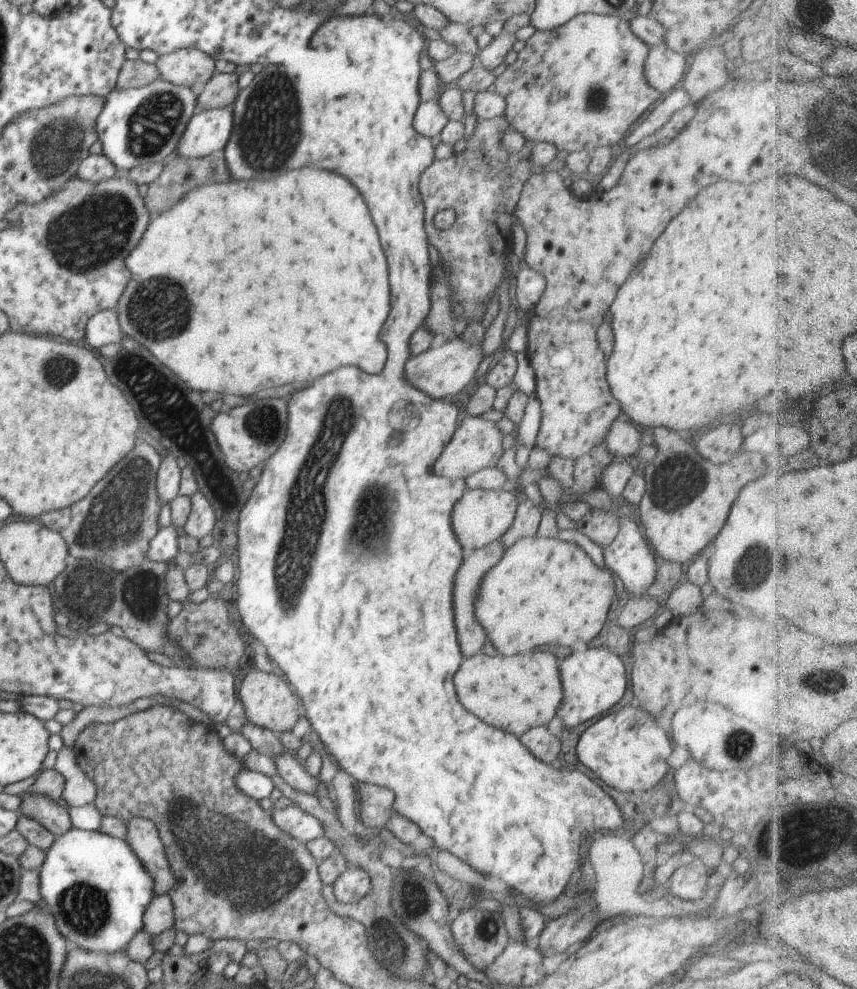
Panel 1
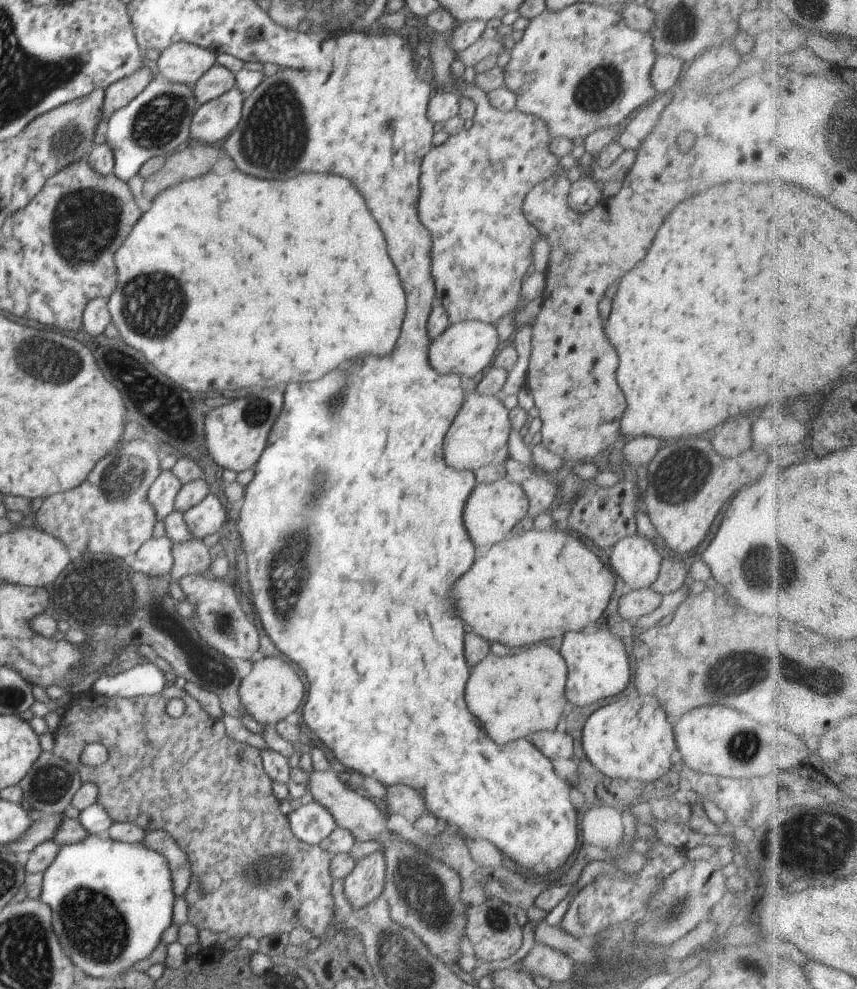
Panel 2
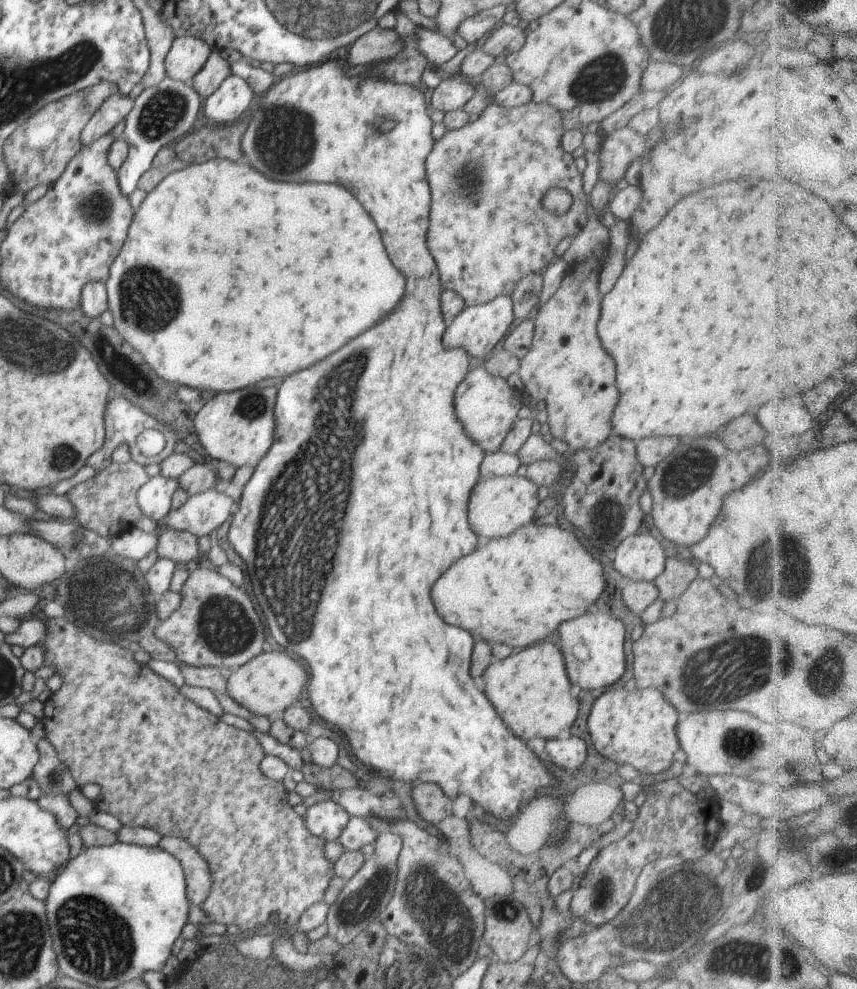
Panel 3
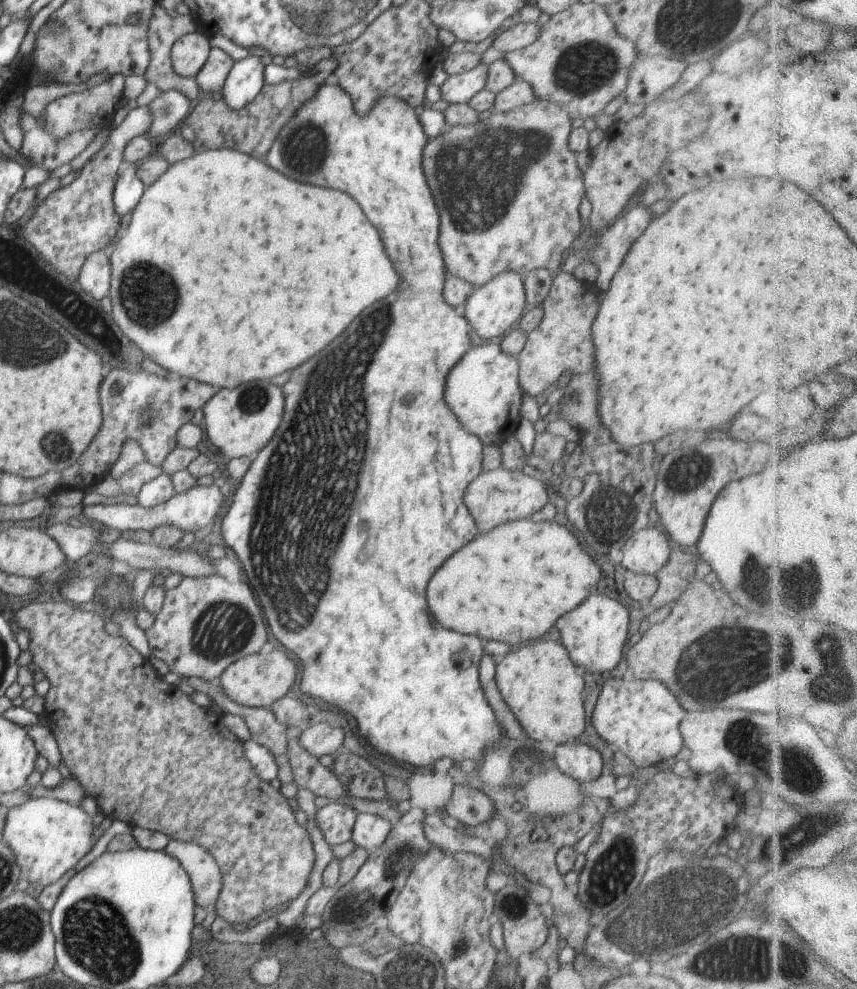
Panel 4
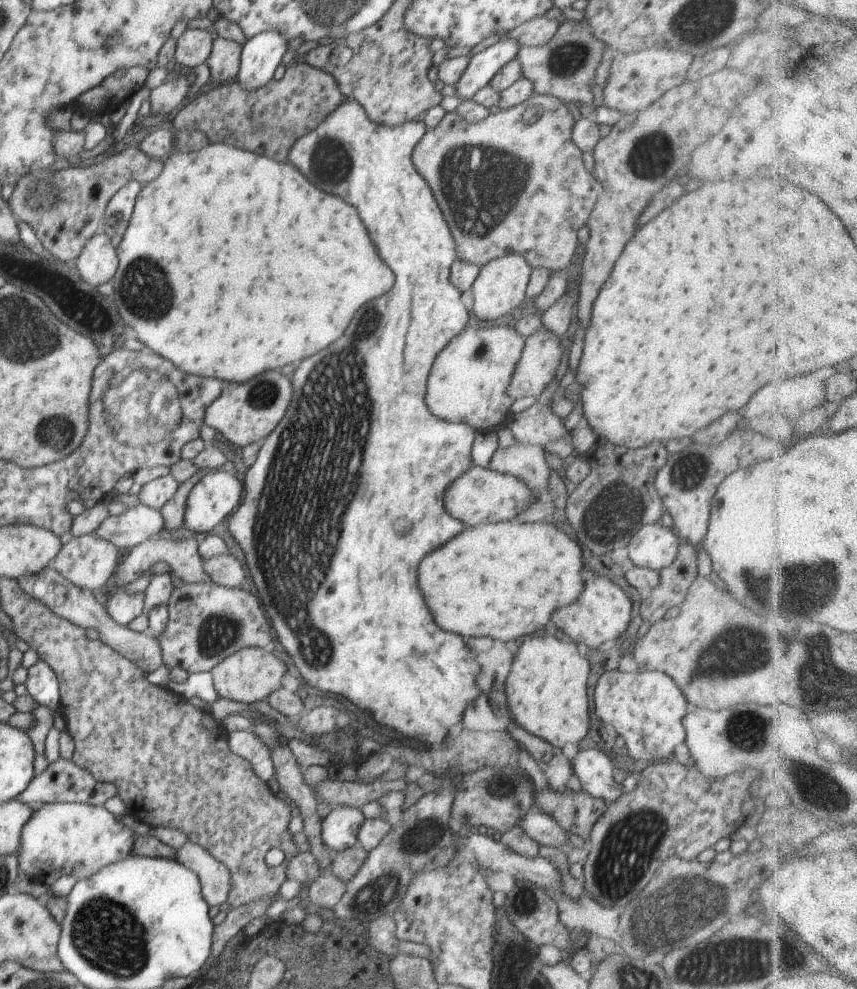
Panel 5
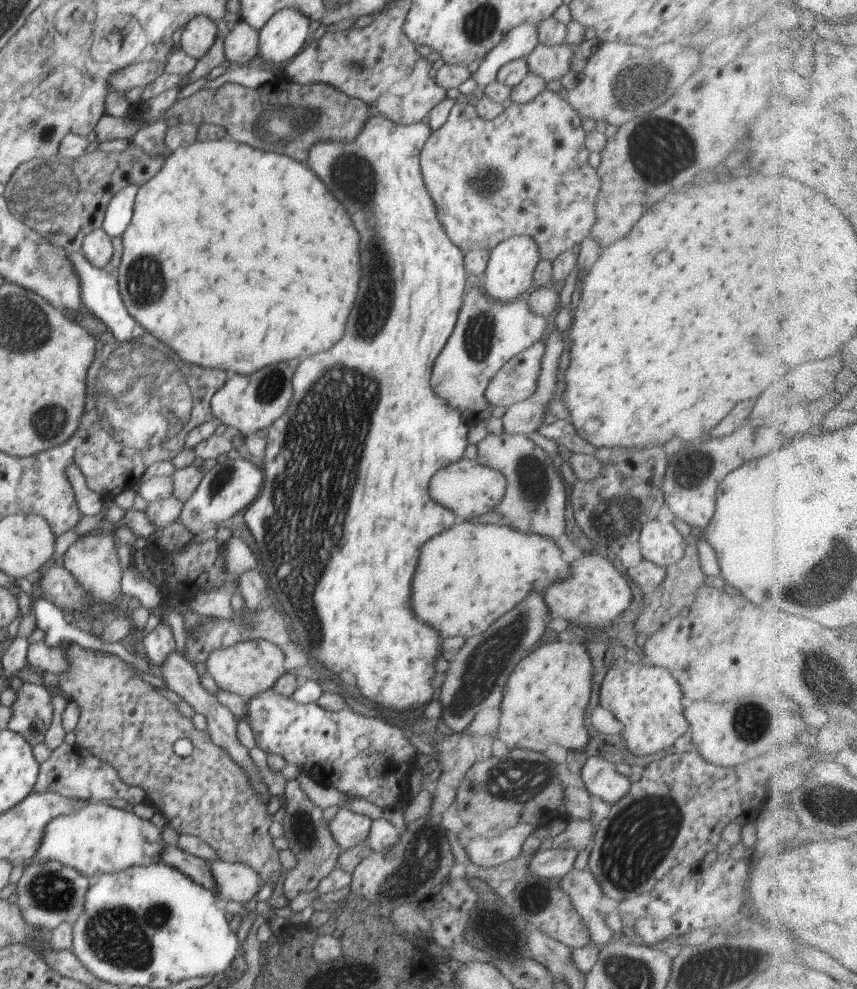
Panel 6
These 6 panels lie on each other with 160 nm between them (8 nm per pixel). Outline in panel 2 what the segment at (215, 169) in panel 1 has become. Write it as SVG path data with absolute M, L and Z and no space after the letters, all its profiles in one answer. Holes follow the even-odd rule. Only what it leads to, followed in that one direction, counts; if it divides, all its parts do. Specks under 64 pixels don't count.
M209 145L181 147L166 158L164 166L158 172L145 180L144 204L151 203L164 189L208 174L221 157L220 152L220 148Z

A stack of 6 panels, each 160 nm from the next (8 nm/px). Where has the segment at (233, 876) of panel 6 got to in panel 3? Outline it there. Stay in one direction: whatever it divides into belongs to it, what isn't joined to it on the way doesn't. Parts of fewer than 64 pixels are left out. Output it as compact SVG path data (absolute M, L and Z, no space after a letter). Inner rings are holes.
M163 834L159 848L180 862L184 872L188 901L190 905L201 907L210 896L214 884L206 858L198 852L196 846L192 846L182 837Z

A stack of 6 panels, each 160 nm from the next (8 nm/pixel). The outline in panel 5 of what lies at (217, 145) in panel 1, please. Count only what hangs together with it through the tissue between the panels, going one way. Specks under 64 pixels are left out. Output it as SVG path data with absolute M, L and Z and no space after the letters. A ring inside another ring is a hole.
M276 30L247 39L241 52L236 83L246 91L265 87L273 79L278 65L285 61L288 42Z

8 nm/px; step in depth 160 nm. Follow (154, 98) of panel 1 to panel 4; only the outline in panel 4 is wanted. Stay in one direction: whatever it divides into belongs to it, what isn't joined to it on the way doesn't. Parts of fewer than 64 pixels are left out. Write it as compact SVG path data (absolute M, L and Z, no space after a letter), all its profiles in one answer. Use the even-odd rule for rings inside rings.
M178 89L162 91L148 106L152 124L146 136L152 139L156 146L175 132L178 124L181 124L192 110L191 101ZM130 163L123 166L116 180L113 191L113 204L120 220L136 208L146 188L142 180L139 180L136 176L140 163Z

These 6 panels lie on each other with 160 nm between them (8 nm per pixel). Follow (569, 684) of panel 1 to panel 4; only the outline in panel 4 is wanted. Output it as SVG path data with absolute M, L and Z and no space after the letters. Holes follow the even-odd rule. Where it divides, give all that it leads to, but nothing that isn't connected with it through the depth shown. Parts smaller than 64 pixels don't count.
M590 594L575 610L562 616L555 626L572 662L584 670L600 674L614 670L622 658L623 646L628 642L629 612L630 606L624 599L613 600L608 596ZM608 678L594 708L592 724L597 735L624 752L631 763L642 768L654 764L659 768L682 749L679 725L685 716L686 710L681 708L678 698L658 680Z

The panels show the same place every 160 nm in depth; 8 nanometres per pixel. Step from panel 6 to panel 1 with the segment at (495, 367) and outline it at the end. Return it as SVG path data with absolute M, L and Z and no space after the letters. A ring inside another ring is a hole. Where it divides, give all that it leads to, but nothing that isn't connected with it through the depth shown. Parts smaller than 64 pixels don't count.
M463 414L452 440L444 447L442 456L438 458L438 464L434 466L434 472L448 478L464 478L473 475L479 470L496 467L498 459L502 456L503 435L495 426L495 423L482 418Z

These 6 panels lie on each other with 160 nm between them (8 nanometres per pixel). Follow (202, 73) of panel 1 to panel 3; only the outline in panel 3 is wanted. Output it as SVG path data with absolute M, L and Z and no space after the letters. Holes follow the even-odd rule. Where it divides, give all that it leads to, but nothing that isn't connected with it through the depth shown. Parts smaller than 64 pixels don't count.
M178 36L173 39L164 58L168 77L178 82L191 82L212 54L212 49L202 39Z

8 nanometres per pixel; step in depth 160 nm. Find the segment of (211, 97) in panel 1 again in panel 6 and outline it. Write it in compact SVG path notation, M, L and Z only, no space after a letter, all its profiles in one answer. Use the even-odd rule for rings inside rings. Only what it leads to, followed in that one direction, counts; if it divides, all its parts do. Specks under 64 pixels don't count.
M236 22L223 40L225 60L232 65L245 65L257 54L259 31L254 30L248 23Z

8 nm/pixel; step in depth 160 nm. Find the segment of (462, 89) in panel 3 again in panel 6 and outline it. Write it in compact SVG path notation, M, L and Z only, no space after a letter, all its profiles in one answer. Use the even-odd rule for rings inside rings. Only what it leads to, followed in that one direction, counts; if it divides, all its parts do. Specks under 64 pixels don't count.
M526 22L513 28L499 40L497 45L480 60L478 69L470 77L478 86L488 86L497 80L496 75L502 66L516 59L525 59L538 42L538 22Z

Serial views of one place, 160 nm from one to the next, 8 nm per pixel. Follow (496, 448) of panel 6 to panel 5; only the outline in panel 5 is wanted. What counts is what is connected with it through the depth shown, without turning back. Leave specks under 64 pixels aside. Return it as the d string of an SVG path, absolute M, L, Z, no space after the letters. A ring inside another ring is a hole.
M518 441L507 448L499 448L492 456L489 468L528 483L535 494L535 502L545 490L549 491L550 471L541 445Z

